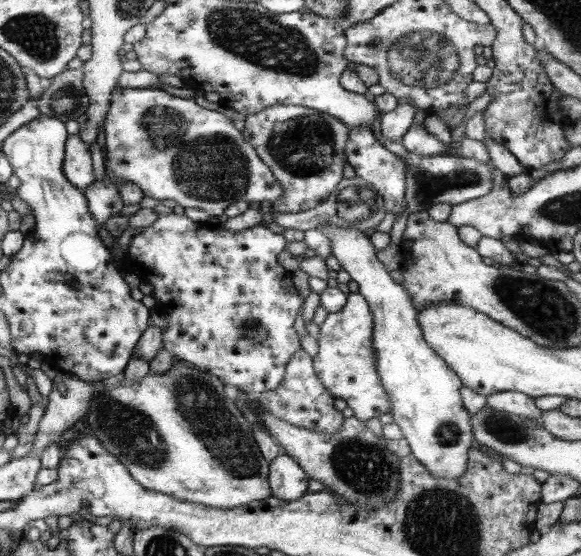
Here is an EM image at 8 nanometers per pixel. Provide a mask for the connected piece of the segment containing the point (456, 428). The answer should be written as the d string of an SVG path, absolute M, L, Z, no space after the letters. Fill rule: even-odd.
M323 223L318 229L329 235L332 244L332 255L338 259L341 269L350 274L351 280L358 283L358 293L364 296L373 312L373 348L376 355L376 366L385 392L389 395L390 409L393 422L401 427L403 438L408 441L411 454L424 466L435 478L457 479L467 473L469 465L469 453L472 447L472 419L469 411L464 407L460 390L463 386L461 376L457 374L426 343L422 335L417 315L419 310L413 303L413 298L406 288L394 282L390 272L376 258L377 251L373 242L359 229L346 229L331 223Z

